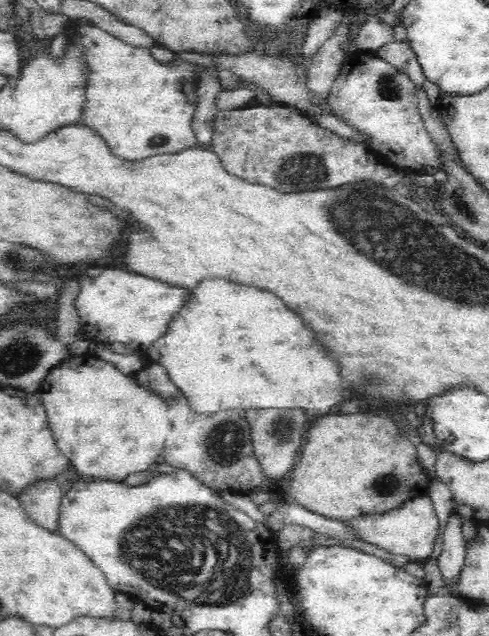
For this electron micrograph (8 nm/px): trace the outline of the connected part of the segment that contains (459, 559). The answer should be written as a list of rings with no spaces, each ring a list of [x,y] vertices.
[[[455,513],[448,520],[443,534],[443,552],[438,557],[438,568],[446,590],[459,582],[467,558],[468,542],[461,526],[463,516]]]

